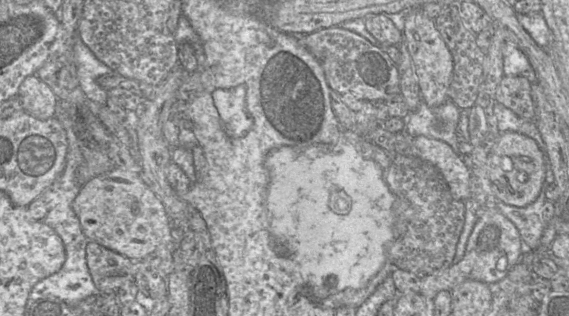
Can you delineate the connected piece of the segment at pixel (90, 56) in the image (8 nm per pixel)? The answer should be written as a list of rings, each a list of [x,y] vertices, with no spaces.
[[[80,38],[74,45],[74,57],[81,90],[89,100],[102,106],[107,105],[107,91],[99,86],[97,79],[115,71],[101,62]]]

